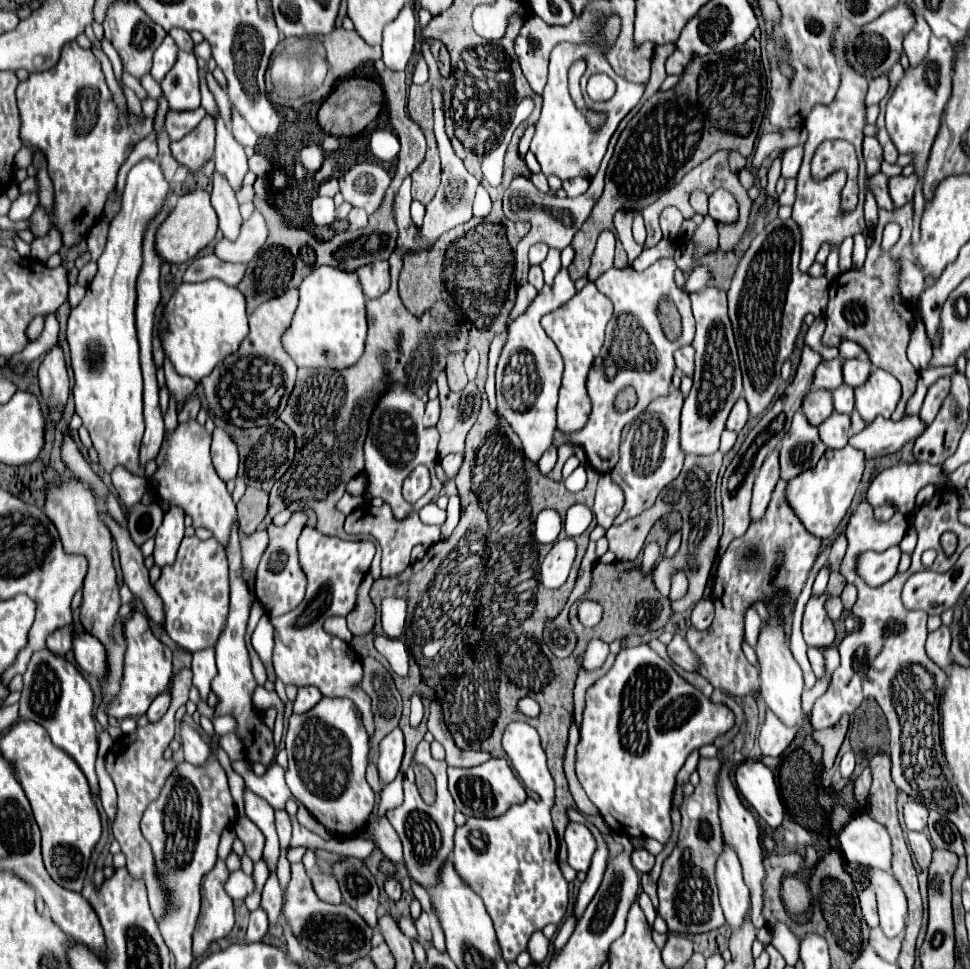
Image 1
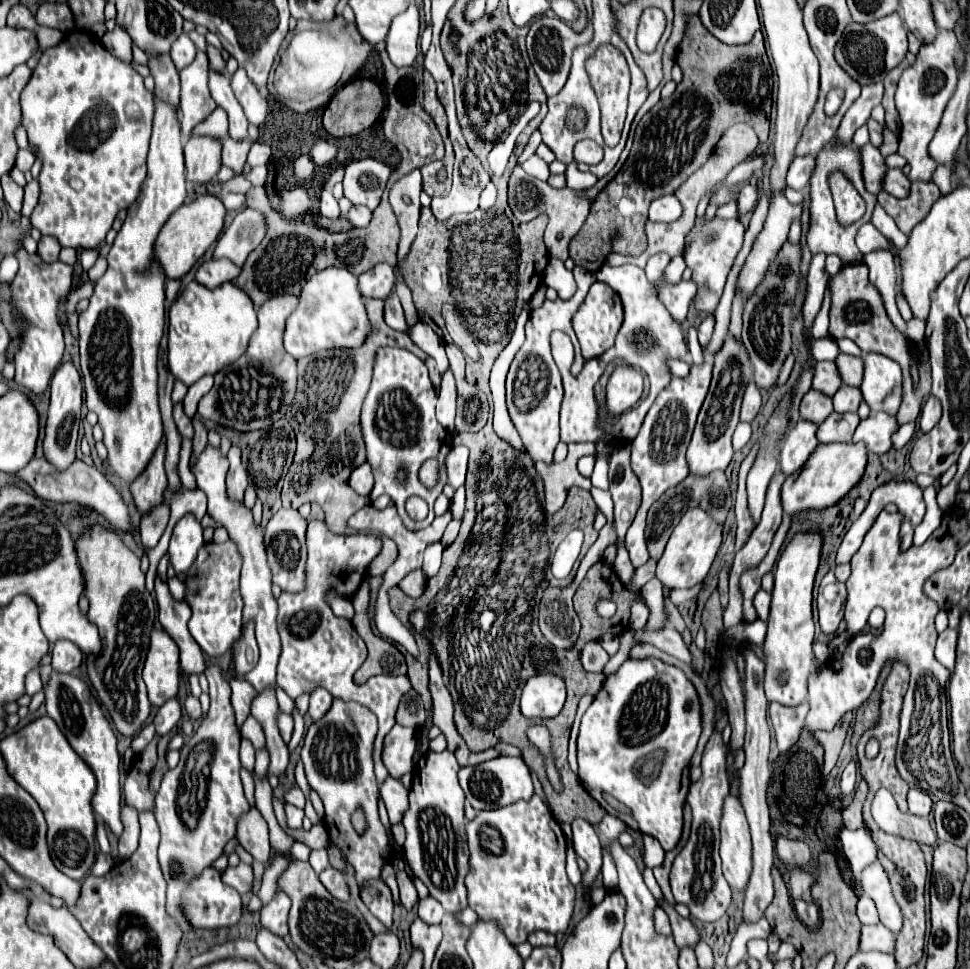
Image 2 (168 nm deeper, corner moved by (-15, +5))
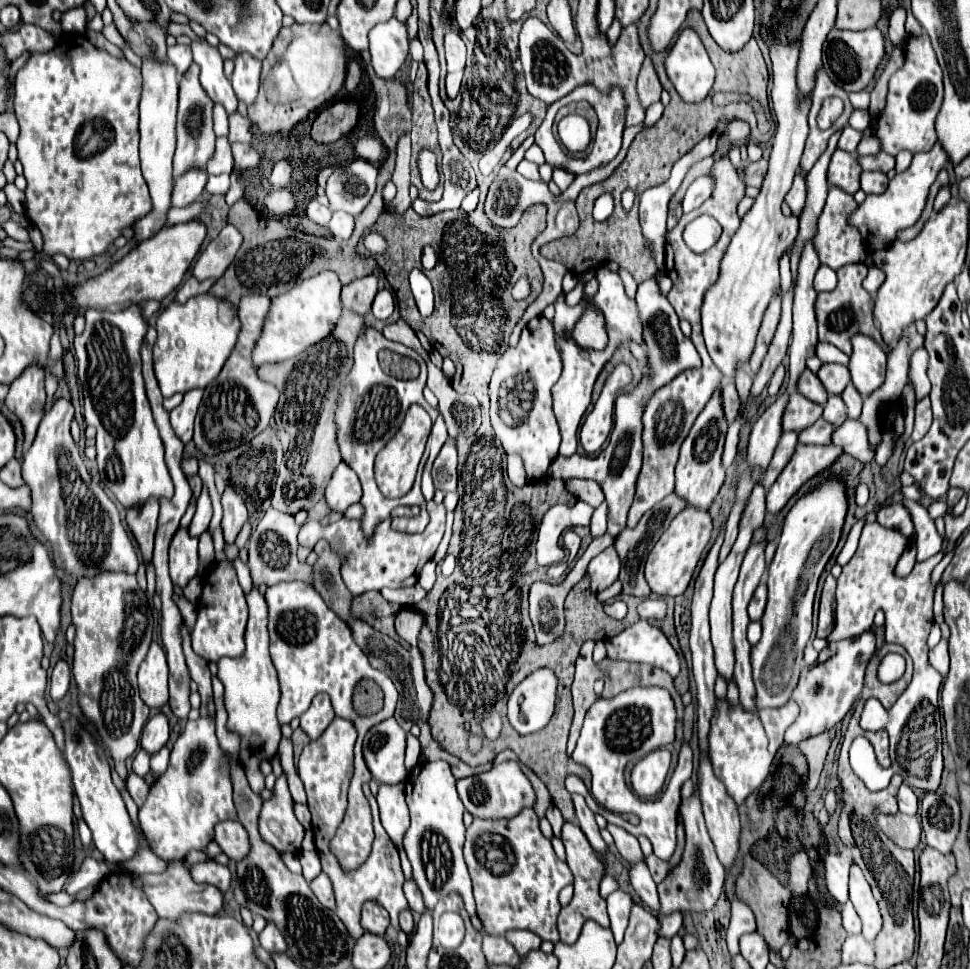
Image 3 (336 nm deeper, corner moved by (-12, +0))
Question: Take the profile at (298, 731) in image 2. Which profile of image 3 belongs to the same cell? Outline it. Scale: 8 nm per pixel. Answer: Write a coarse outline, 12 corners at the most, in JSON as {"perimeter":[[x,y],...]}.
{"perimeter":[[286,777],[262,803],[258,831],[278,853],[300,853],[304,827]]}

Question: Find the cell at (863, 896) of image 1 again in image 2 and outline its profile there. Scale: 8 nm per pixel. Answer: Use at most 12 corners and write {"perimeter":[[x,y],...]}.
{"perimeter":[[861,896],[857,916],[863,924],[877,924],[879,914],[869,896]]}

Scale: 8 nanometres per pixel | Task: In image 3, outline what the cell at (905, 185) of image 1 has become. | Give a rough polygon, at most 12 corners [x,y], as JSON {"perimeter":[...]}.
{"perimeter":[[880,171],[860,175],[864,193],[884,193],[888,177]]}

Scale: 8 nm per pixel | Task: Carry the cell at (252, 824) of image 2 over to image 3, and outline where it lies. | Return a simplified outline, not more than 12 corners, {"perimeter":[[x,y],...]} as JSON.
{"perimeter":[[238,821],[216,823],[214,841],[240,861],[250,851],[248,833]]}

